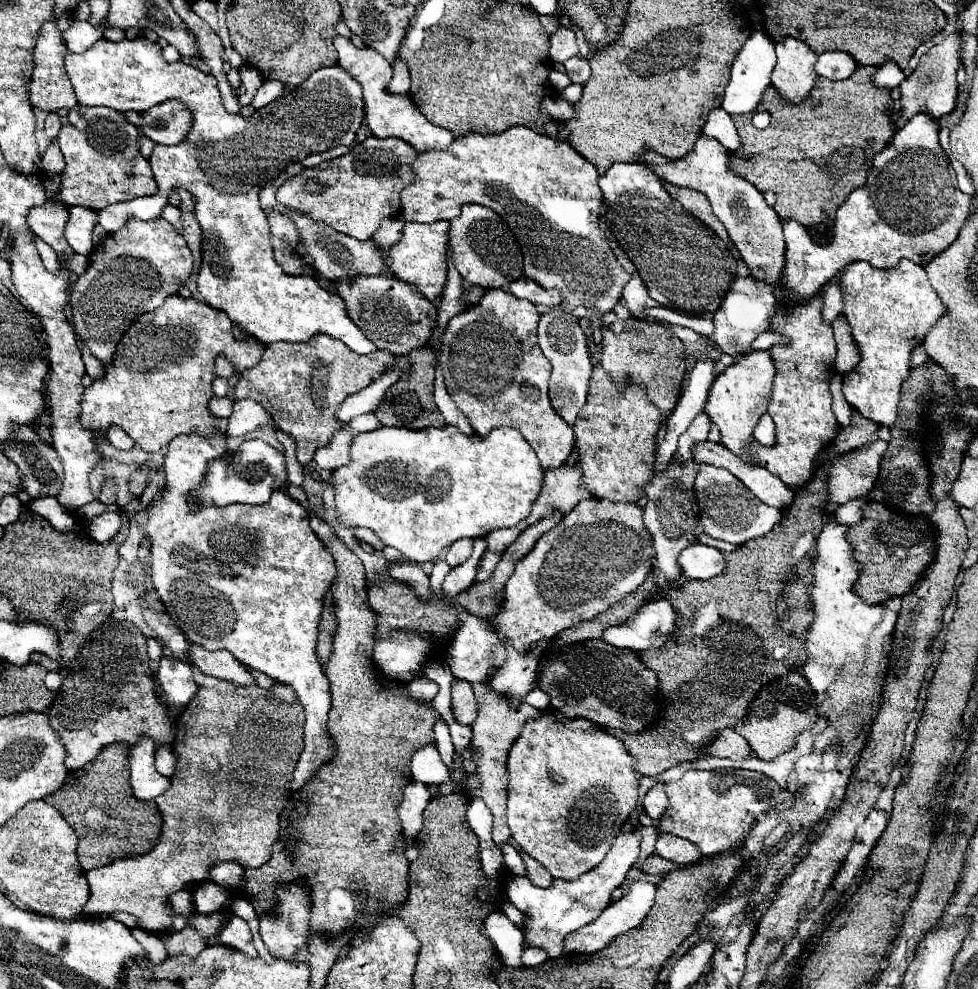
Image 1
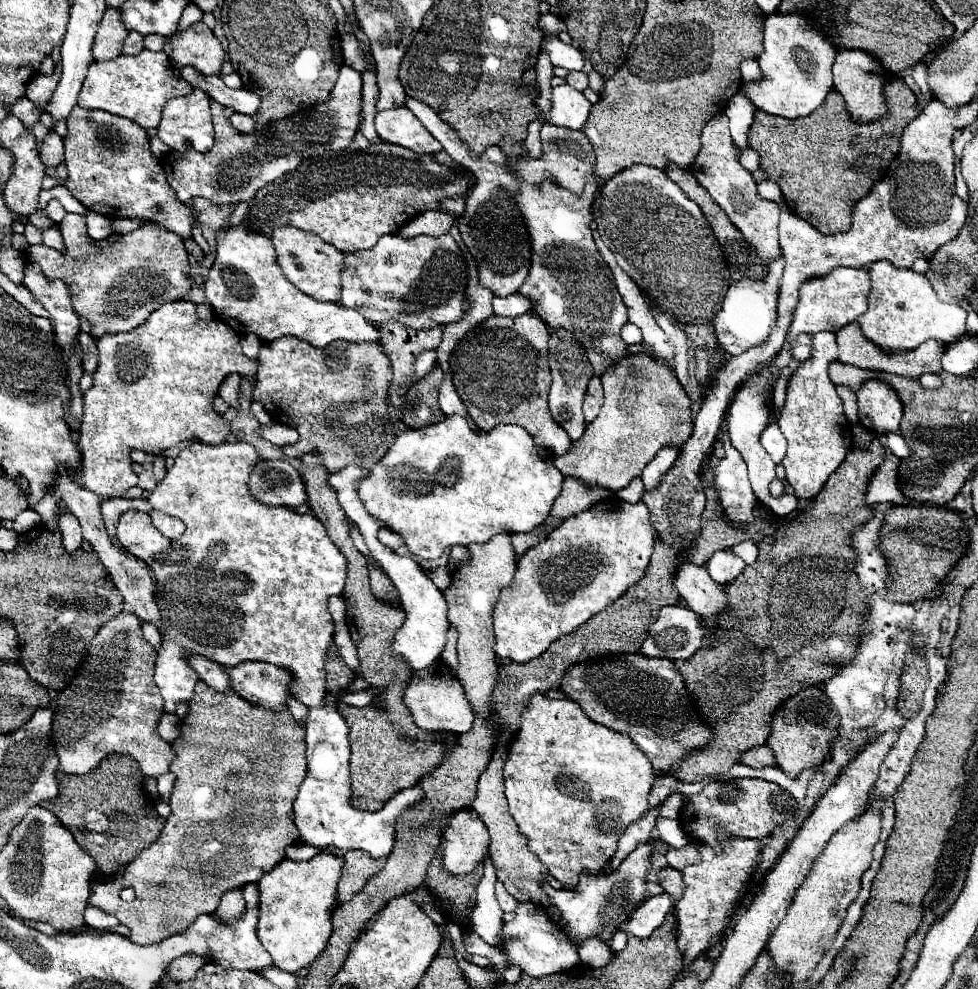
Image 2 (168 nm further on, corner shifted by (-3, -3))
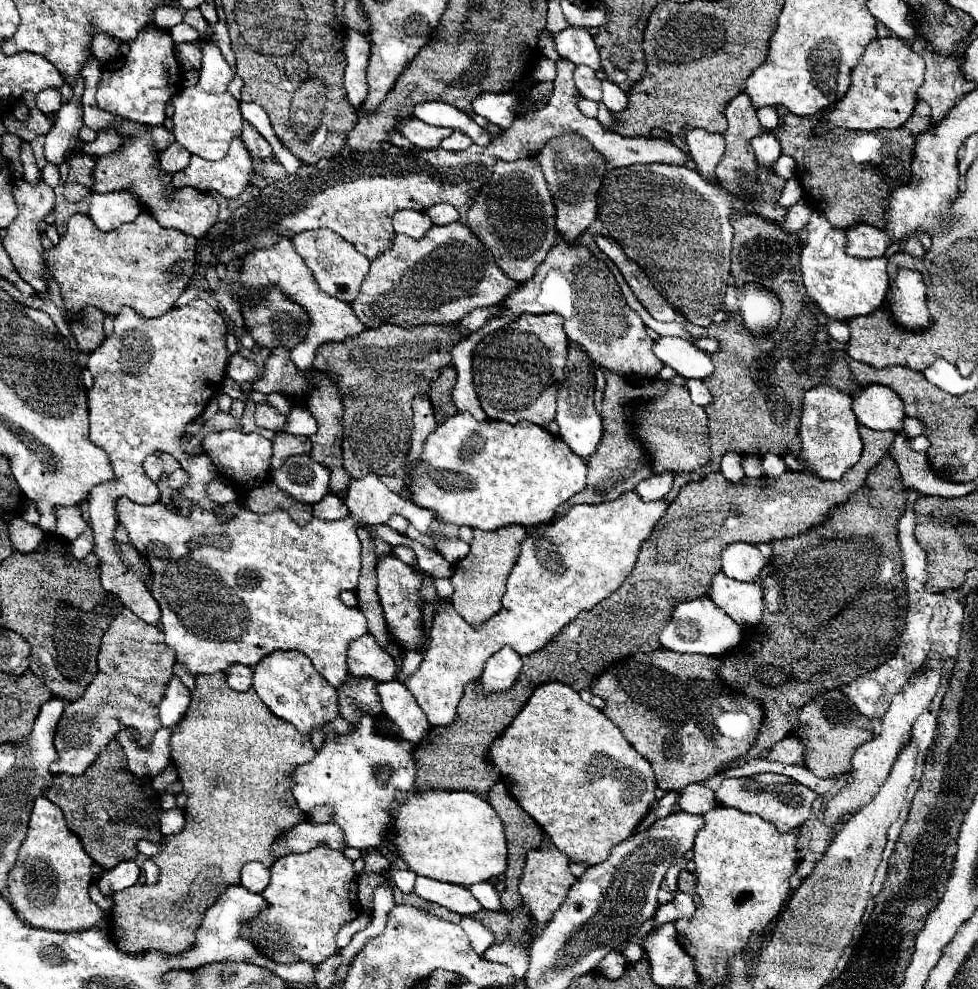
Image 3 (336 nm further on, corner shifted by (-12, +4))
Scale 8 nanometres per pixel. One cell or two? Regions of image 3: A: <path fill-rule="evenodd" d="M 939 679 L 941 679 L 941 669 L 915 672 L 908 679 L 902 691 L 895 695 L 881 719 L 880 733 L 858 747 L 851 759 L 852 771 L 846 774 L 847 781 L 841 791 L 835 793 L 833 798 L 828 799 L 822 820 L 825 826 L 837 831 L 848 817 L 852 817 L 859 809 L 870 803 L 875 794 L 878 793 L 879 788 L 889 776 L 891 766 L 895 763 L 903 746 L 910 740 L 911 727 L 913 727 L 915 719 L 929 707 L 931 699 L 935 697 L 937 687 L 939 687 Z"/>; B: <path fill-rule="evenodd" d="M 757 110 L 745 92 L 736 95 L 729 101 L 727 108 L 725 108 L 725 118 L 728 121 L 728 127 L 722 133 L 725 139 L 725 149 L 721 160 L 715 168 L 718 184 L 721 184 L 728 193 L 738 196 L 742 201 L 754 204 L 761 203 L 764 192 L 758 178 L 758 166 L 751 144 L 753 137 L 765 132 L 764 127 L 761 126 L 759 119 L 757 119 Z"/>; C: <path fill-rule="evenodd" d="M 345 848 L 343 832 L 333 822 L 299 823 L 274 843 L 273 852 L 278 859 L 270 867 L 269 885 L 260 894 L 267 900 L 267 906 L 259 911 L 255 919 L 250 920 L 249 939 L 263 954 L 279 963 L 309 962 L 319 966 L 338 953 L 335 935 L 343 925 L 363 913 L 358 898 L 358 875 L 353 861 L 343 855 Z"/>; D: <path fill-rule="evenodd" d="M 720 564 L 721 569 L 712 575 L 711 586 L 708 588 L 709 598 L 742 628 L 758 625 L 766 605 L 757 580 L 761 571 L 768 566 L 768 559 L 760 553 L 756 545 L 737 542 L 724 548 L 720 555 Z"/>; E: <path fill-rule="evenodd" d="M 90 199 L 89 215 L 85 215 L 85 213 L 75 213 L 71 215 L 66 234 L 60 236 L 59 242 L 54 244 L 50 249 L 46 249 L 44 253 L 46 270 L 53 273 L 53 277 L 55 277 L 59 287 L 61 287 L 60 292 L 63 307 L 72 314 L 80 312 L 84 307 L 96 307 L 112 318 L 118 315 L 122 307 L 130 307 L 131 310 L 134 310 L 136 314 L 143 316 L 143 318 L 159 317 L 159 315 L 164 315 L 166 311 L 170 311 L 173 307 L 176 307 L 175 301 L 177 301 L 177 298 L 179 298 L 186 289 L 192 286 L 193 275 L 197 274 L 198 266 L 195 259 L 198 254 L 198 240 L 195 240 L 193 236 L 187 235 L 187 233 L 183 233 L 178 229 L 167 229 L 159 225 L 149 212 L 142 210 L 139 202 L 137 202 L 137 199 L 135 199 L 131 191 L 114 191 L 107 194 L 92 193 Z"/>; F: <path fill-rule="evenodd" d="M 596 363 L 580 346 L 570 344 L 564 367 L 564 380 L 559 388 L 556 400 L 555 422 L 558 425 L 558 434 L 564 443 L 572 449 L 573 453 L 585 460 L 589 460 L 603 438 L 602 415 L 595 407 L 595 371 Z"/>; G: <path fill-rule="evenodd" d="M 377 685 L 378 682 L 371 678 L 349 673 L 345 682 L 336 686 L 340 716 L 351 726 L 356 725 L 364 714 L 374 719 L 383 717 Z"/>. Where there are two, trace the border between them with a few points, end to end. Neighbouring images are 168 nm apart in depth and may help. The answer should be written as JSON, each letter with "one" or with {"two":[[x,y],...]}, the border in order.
{"A":"one","B":"one","C":{"two":[[341,851],[329,848],[326,845],[319,845],[303,852],[290,852],[278,858]]},"D":{"two":[[719,570],[737,580],[756,581]]},"E":{"two":[[142,210],[132,220],[113,230],[107,231],[97,227],[89,215]]},"F":"one","G":"one"}

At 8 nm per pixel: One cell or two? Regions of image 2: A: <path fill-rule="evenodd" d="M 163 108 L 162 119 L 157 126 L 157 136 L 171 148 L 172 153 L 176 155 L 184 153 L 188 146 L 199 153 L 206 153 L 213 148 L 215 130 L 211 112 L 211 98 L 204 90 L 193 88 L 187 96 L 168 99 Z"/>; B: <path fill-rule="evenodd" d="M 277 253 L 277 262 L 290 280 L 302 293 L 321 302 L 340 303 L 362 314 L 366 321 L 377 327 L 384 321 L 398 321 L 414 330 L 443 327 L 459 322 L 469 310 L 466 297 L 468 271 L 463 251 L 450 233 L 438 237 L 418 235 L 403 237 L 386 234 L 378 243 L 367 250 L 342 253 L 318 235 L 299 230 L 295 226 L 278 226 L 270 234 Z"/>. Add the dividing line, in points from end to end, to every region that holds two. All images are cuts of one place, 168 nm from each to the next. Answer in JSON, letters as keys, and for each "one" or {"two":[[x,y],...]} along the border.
{"A":"one","B":{"two":[[343,253],[344,269],[340,274],[340,302]]}}

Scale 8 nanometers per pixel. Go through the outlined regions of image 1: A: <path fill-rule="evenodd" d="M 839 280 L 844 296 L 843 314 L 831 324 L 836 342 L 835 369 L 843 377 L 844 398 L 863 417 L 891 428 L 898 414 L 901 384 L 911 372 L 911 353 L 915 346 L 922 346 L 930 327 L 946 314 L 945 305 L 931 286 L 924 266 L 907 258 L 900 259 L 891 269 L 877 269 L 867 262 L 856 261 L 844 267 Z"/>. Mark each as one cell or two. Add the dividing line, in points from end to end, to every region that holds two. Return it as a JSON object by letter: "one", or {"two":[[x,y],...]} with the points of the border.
{"A":{"two":[[842,315],[849,325],[850,334],[859,356],[858,361],[842,376]]}}

